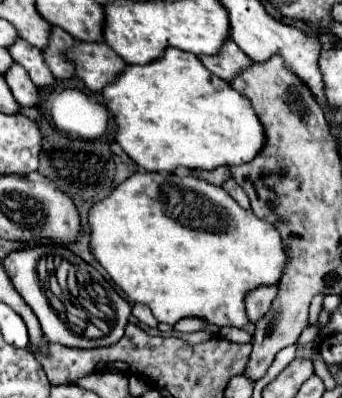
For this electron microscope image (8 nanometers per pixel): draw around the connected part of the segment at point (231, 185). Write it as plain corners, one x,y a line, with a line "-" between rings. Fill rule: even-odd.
232,179
227,180
222,188
230,195
242,208
250,209
251,204
248,196
245,194
244,190

